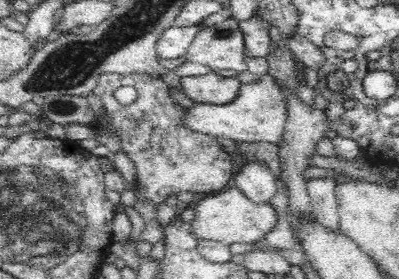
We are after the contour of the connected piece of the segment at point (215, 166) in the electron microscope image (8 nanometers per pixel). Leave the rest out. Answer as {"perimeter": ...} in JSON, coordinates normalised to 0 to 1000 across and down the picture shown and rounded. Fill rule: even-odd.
{"perimeter":[[[261,258],[233,323],[251,348],[266,405],[266,430],[246,434],[243,416],[243,448],[291,470],[306,541],[341,599],[341,699],[356,699],[391,742],[424,699],[449,688],[526,699],[571,674],[581,649],[586,552],[556,527],[551,498],[476,470],[461,452],[456,423],[471,409],[471,391],[426,351],[424,319],[409,287],[373,265]],[[306,308],[333,308],[343,326],[341,358],[323,380],[306,380],[286,348],[286,330]]]}

